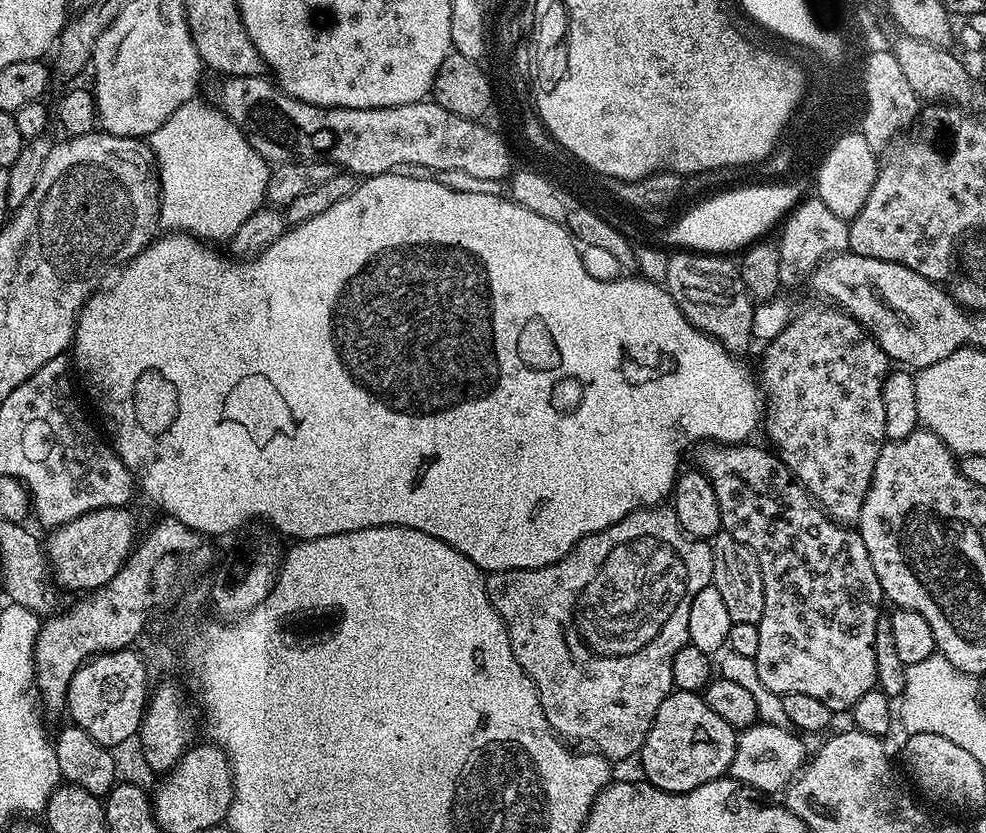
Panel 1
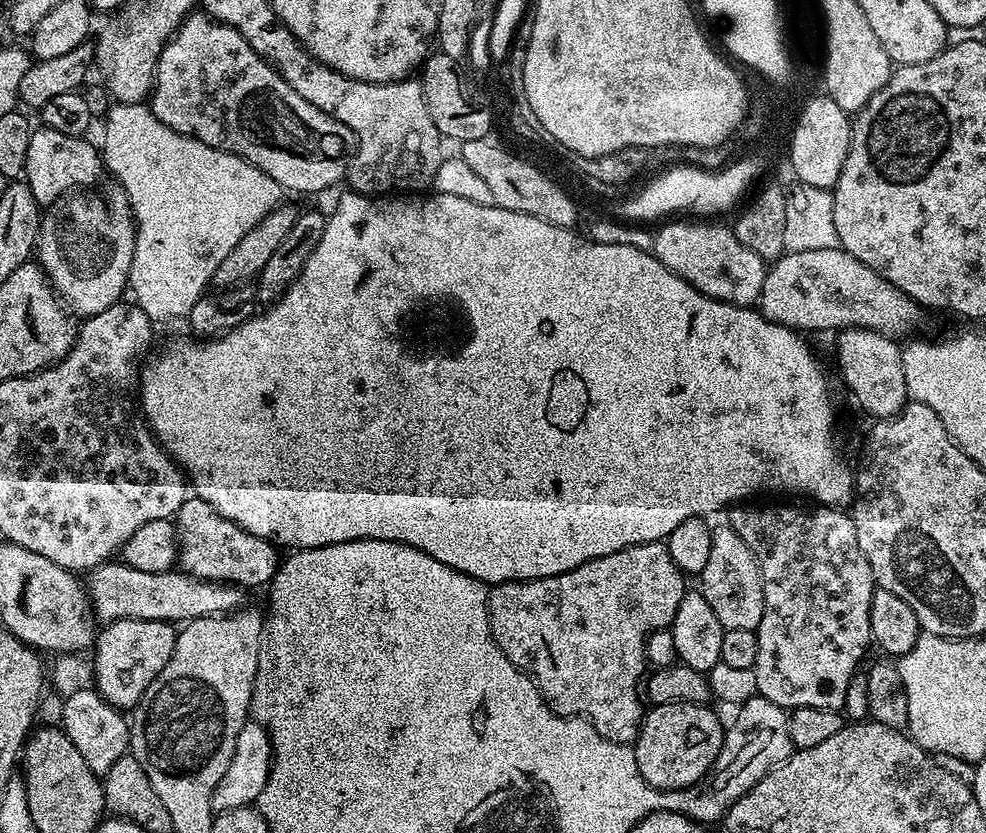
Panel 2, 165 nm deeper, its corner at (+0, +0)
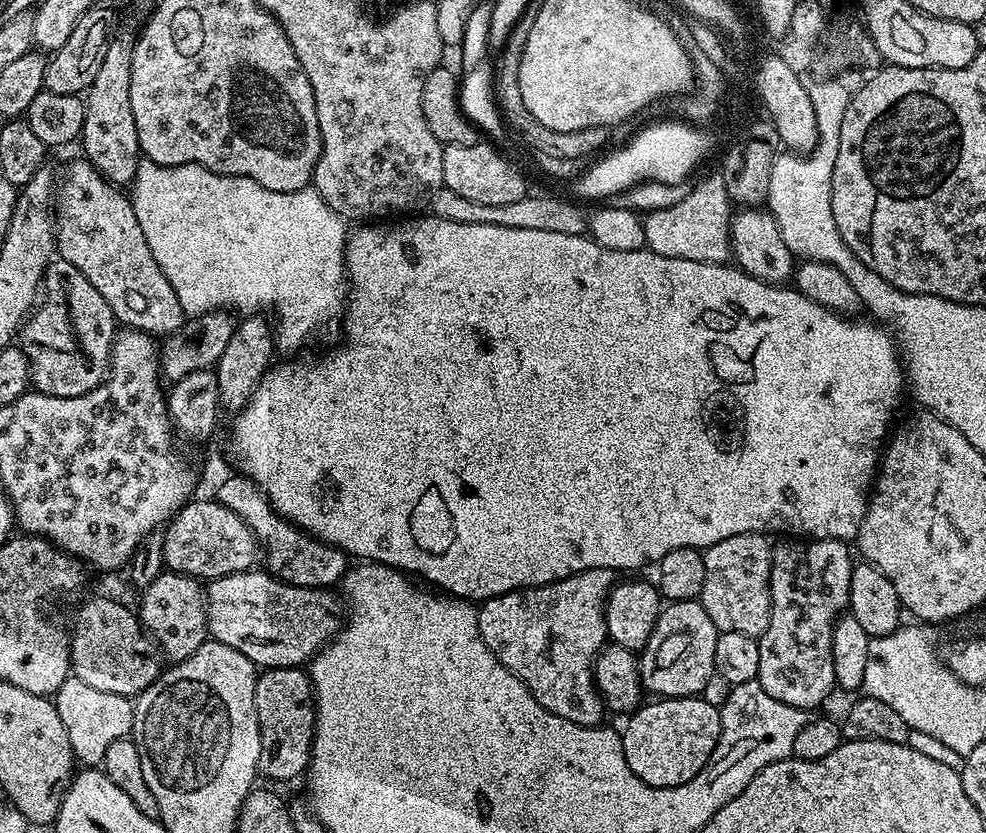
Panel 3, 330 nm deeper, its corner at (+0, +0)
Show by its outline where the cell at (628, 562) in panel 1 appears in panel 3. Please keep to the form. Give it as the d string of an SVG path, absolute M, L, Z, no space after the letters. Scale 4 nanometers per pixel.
M595 568L549 584L540 584L536 588L507 592L483 601L476 614L482 642L486 642L498 662L502 662L506 670L524 682L542 707L575 724L596 726L606 716L604 702L592 679L592 666L608 640L604 604L614 587L612 576L614 577L614 572L611 568Z

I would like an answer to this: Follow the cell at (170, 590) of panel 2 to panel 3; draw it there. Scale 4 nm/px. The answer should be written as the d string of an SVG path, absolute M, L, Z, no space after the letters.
M249 570L247 572L235 572L234 574L226 574L217 580L207 581L204 588L204 613L208 619L208 636L211 639L222 642L226 646L234 646L234 650L238 650L238 654L246 654L246 658L250 658L250 662L255 664L257 669L267 670L269 668L298 668L307 665L312 657L328 643L329 639L336 635L342 627L342 616L340 620L340 604L341 601L331 595L328 590L321 590L319 588L303 588L302 586L294 586L279 580L277 576L271 576L266 570Z

